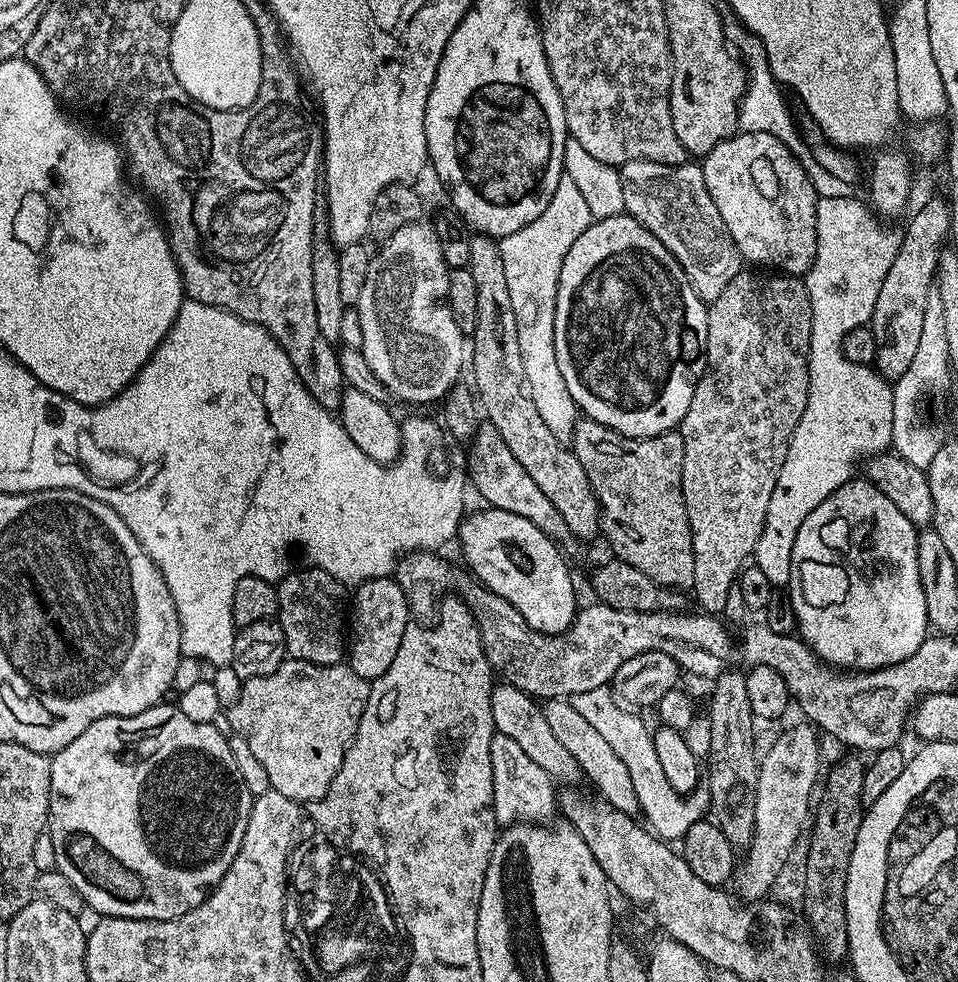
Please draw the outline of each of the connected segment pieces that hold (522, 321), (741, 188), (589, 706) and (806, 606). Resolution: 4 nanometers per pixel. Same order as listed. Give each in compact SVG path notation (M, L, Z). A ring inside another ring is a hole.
M563 175L558 182L558 190L554 190L554 198L550 198L550 206L530 222L530 226L522 226L522 230L514 230L514 234L503 237L499 241L502 254L502 266L506 266L506 286L510 286L510 302L514 306L514 318L518 318L518 346L522 346L522 366L526 370L526 382L534 402L538 406L538 414L542 414L542 422L550 426L550 434L567 441L576 431L578 409L574 398L570 398L570 390L562 379L562 370L558 370L558 358L554 354L554 310L558 298L558 278L562 270L562 262L566 254L570 254L570 246L593 223L589 208L578 190L578 186L569 176Z
M737 131L735 136L718 142L718 146L714 146L714 150L710 150L707 156L703 157L702 167L704 169L706 190L710 190L710 198L714 198L714 206L718 206L718 214L722 214L722 222L726 222L726 230L730 230L730 238L734 238L734 246L741 257L747 263L748 260L752 263L749 265L759 266L764 270L775 270L777 273L797 278L803 277L816 257L816 201L818 191L816 192L815 186L812 185L813 177L796 161L794 153L785 144L778 142L778 138L774 138L774 134Z
M611 687L582 690L582 694L574 694L570 699L574 710L578 710L578 714L582 714L582 718L586 718L586 722L590 722L590 726L594 726L602 738L606 738L614 754L626 762L626 770L630 770L630 780L634 782L634 792L638 794L640 811L647 827L665 842L680 842L686 830L709 811L707 791L695 790L685 797L676 793L674 786L666 782L666 774L662 774L658 754L654 754L652 732L640 717L643 715L625 707Z
M853 478L848 483L843 484L838 490L834 490L834 494L830 494L830 498L826 498L826 502L822 502L822 506L818 506L818 510L810 510L810 518L806 518L806 522L802 522L802 526L798 526L798 538L794 538L794 554L790 558L790 582L786 585L786 592L792 595L792 612L796 615L796 624L798 635L809 648L828 666L835 666L840 670L859 670L862 672L873 672L875 668L888 668L892 664L902 662L906 658L910 658L910 654L914 654L914 650L918 650L918 646L922 646L924 637L929 635L930 627L928 625L926 597L923 594L922 582L919 581L918 561L916 559L918 550L916 549L916 538L918 528L917 525L910 522L910 518L906 518L906 514L902 514L902 510L898 510L898 506L894 506L894 502L890 502L890 498L886 498L886 494L882 494L882 490L878 490L866 478Z

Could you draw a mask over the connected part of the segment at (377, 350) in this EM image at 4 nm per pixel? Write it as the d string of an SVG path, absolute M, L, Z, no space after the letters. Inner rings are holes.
M410 222L398 230L389 240L383 241L379 245L380 253L375 253L370 262L370 274L366 274L366 283L362 286L362 294L355 302L355 310L360 315L362 322L362 346L360 351L363 352L366 362L370 362L370 370L378 374L382 386L388 388L393 397L397 396L400 400L409 400L412 404L428 404L431 400L437 402L443 401L445 396L460 379L460 371L466 368L466 334L458 330L458 322L454 322L454 314L448 305L448 274L450 267L443 260L442 243L438 240L438 234L435 233L433 225L426 222Z

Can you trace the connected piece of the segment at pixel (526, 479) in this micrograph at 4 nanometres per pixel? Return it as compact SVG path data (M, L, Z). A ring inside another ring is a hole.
M484 422L476 428L471 435L468 448L468 468L467 475L470 477L470 484L480 491L480 496L484 499L485 505L497 508L498 510L510 510L510 514L522 514L522 518L530 518L538 530L542 530L551 540L556 541L557 545L564 546L567 540L573 539L571 530L562 522L562 514L554 510L554 502L538 490L538 485L534 483L534 478L526 474L522 467L522 462L514 458L510 446L506 446L502 434L494 430L494 426ZM472 475L472 476L471 476Z

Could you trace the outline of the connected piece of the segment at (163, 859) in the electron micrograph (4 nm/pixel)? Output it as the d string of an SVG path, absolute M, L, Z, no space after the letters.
M161 702L142 710L142 714L133 716L107 716L82 730L70 746L51 757L50 766L50 806L48 807L48 826L46 831L54 842L55 871L61 872L74 884L87 907L98 910L101 917L121 916L139 920L173 920L190 910L194 910L204 901L209 892L219 884L221 878L230 870L230 862L242 846L246 834L246 822L250 807L236 763L228 745L228 736L216 729L215 723L203 724L186 718L186 715L175 704Z

